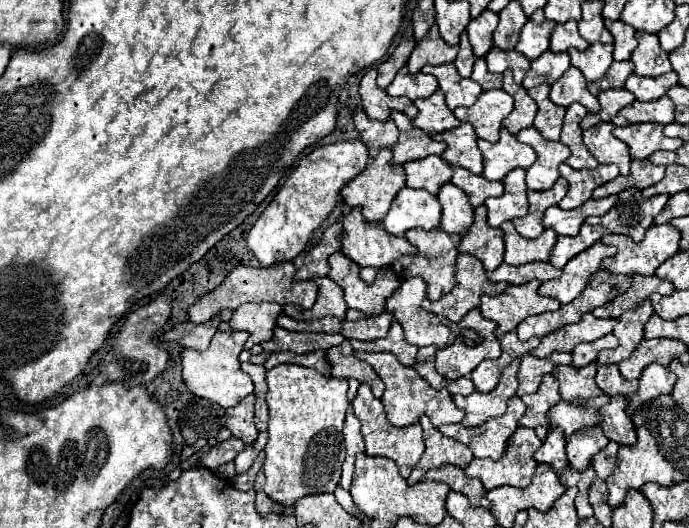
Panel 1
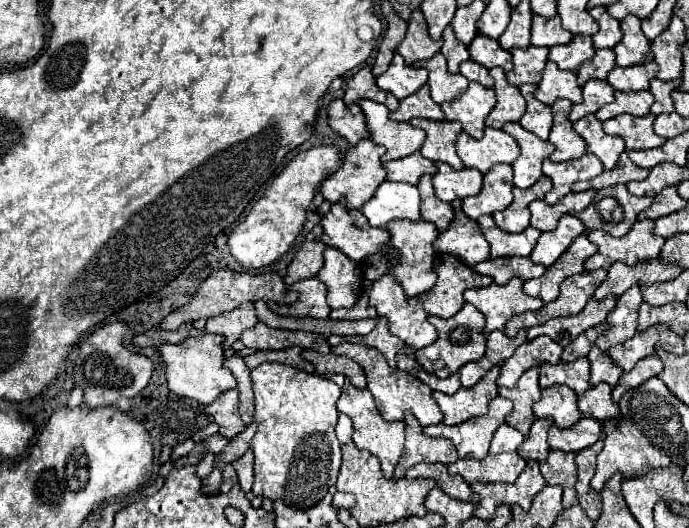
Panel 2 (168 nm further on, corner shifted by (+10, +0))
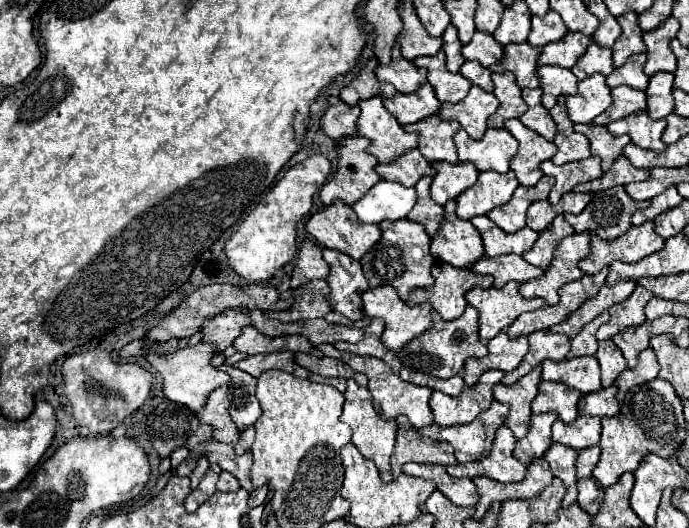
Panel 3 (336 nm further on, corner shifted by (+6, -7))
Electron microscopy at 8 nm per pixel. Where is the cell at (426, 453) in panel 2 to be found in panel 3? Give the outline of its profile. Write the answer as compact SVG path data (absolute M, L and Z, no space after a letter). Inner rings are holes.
M398 417L398 439L396 449L392 453L392 473L394 479L402 475L402 465L406 463L424 463L424 465L452 465L456 463L454 449L450 443L432 441L422 437L406 417Z

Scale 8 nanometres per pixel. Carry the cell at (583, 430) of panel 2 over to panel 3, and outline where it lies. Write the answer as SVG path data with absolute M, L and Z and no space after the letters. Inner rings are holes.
M580 415L574 425L564 425L562 421L556 421L552 427L552 439L556 443L568 445L576 451L582 451L586 447L594 447L600 443L600 419Z

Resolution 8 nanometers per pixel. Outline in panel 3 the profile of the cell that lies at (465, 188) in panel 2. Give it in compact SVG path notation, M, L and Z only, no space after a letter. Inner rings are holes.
M434 163L432 167L436 169L436 175L430 187L430 195L440 205L456 199L478 181L478 169L472 163Z

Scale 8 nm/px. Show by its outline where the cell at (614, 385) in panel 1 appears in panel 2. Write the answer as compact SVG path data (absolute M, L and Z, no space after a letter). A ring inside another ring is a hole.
M594 344L594 348L590 350L590 354L588 354L588 360L590 360L590 384L592 386L596 386L596 384L600 384L600 382L606 382L606 384L610 384L610 386L616 386L618 384L618 380L620 380L620 374L622 374L622 368L618 368L612 360L610 360L610 356L608 356L608 352L602 352L600 348L596 348L596 344Z

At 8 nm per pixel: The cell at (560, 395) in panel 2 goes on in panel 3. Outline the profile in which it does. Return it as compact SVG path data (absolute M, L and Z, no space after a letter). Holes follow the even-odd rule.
M540 381L538 395L532 401L532 413L558 413L558 419L566 425L574 423L578 417L578 399L582 397L580 391L574 391L562 383L546 383Z

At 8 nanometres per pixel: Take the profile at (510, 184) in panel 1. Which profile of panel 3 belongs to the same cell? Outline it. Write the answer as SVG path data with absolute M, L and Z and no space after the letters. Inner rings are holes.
M484 171L478 175L478 183L456 199L458 201L456 215L460 219L488 215L492 209L506 205L512 199L516 187L518 187L518 179L514 171L508 171L504 175L494 171Z

